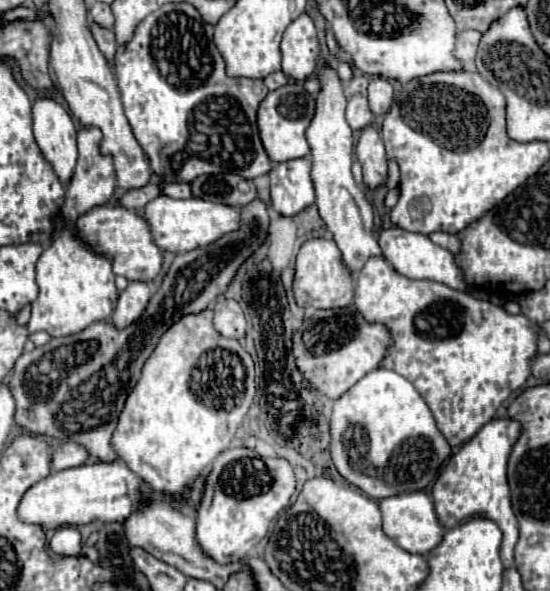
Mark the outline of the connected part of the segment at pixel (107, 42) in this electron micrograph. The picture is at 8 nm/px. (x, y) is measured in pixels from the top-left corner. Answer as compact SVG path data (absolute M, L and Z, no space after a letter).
M92 23L92 33L94 33L94 39L98 43L98 49L104 53L104 57L108 59L108 63L114 61L114 55L116 55L116 37L114 37L114 31L110 29L102 29L98 27L96 23Z

